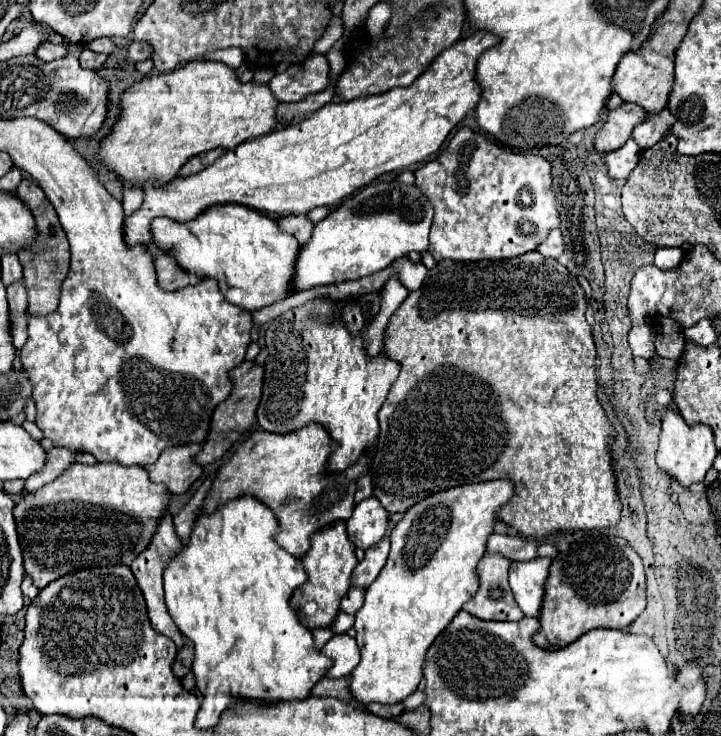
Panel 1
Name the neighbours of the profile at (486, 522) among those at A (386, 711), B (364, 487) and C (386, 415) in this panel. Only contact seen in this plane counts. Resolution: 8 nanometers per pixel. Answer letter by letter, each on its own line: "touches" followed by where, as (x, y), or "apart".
A: touches (383, 703)
B: apart
C: touches (470, 483)

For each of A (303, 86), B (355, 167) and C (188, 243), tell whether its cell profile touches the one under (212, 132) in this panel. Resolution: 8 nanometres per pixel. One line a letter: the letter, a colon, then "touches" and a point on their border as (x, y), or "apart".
A: touches (273, 94)
B: touches (251, 138)
C: apart

